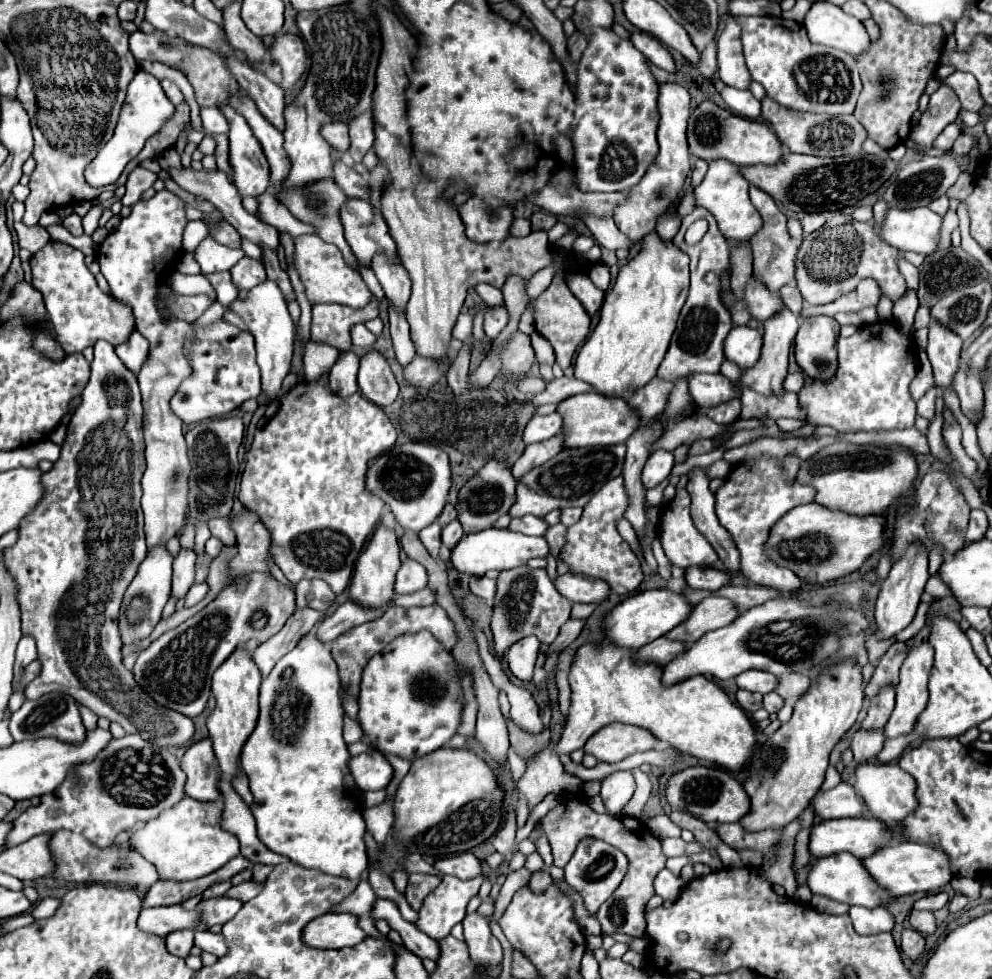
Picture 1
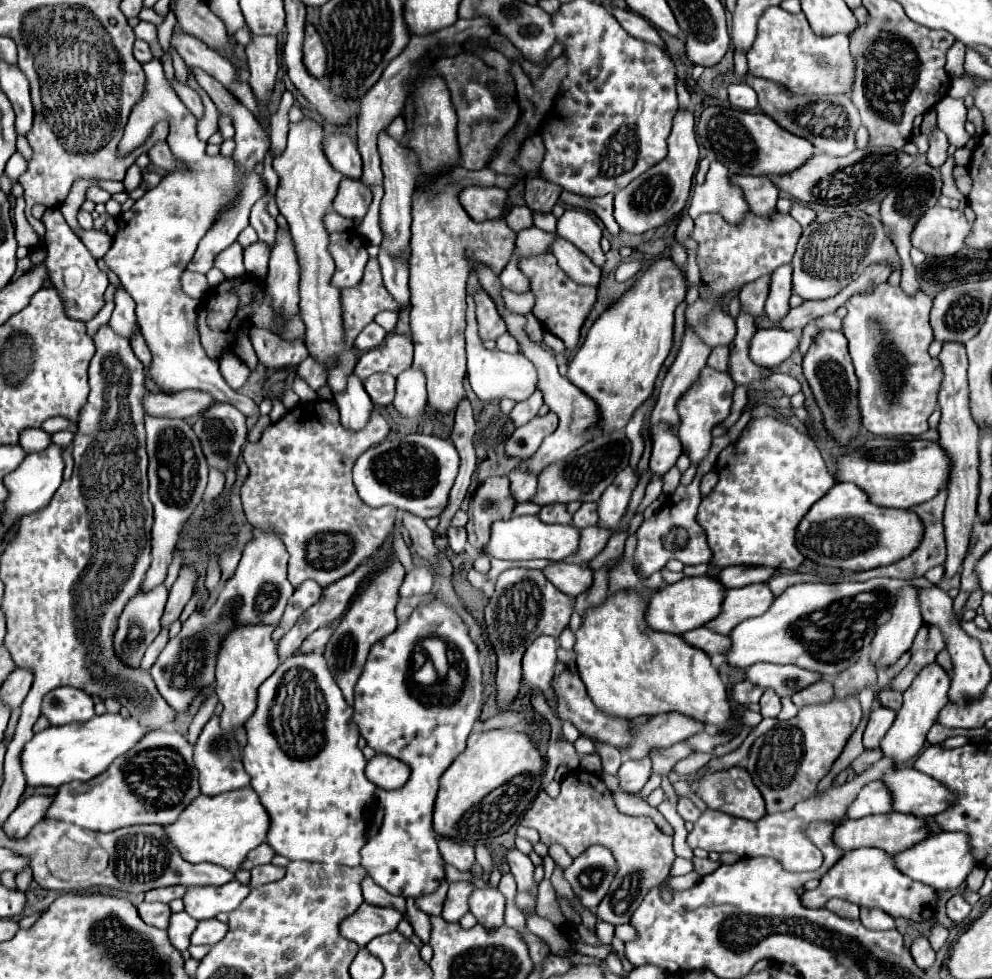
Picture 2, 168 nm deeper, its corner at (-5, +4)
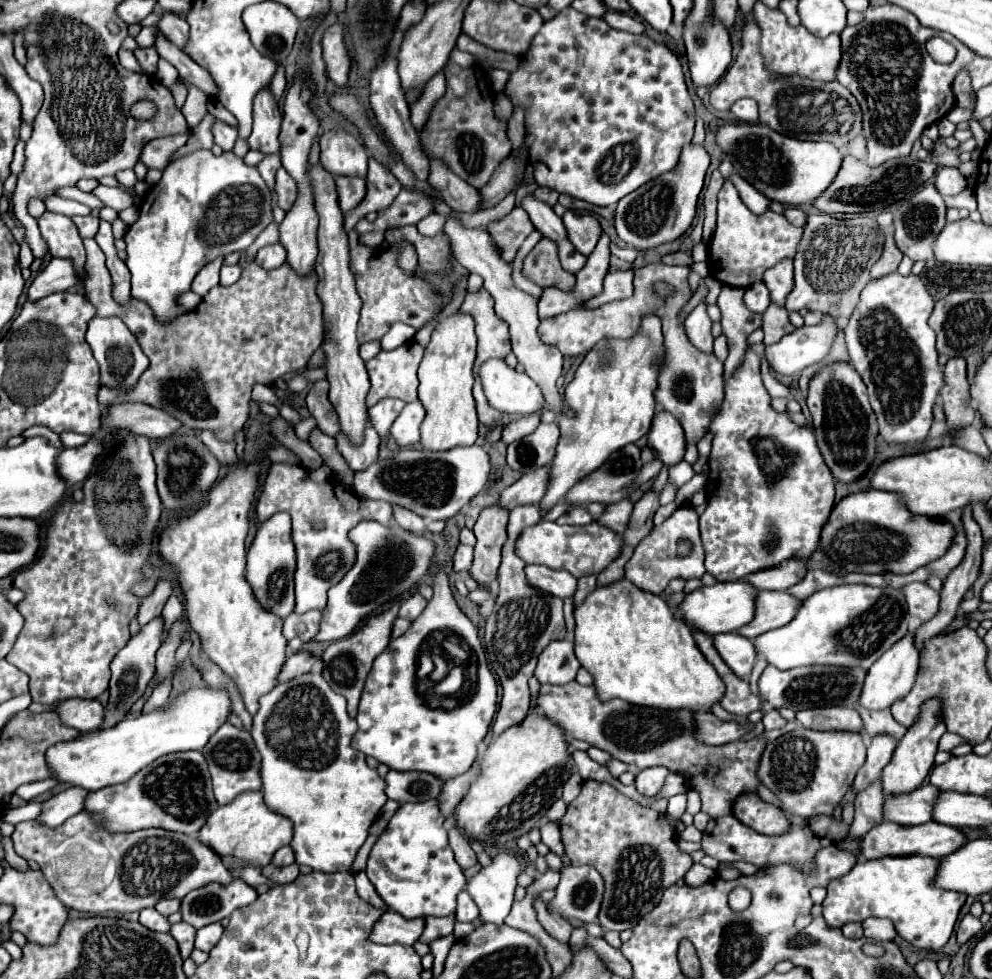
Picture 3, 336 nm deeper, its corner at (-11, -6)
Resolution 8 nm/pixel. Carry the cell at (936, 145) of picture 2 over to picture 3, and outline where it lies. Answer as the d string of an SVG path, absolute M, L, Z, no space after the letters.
M941 168L935 176L935 186L941 196L957 196L967 188L967 180L957 172L957 168Z

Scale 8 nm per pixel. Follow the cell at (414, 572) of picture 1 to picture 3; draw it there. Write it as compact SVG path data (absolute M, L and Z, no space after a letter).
M415 592L415 594L411 594L409 598L405 598L405 600L401 602L399 616L401 616L401 618L407 618L407 620L413 622L413 620L425 610L425 606L427 606L427 600L425 600L419 592Z

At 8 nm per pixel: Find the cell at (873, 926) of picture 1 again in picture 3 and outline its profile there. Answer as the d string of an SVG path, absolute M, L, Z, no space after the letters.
M867 918L861 926L863 926L865 938L871 938L875 942L887 942L887 940L893 940L897 936L897 932L893 928L893 922L889 922L889 920Z

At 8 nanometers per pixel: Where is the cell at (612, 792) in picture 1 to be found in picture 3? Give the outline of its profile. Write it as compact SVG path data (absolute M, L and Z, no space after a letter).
M655 766L655 768L645 768L637 774L635 786L643 796L655 796L661 792L665 778L667 778L669 770L665 766Z

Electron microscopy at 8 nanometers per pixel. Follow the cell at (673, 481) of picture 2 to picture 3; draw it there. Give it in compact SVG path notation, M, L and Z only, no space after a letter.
M685 460L673 464L671 470L669 470L669 478L673 480L673 484L675 484L677 488L681 488L681 486L683 486L685 482L689 482L693 476L695 476L695 472L693 472L691 464L685 462Z

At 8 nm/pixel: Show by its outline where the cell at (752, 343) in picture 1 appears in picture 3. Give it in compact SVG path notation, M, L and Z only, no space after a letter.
M823 314L817 326L801 326L783 336L777 344L767 346L765 354L769 366L777 374L799 374L803 368L821 362L829 354L837 330L837 320Z

